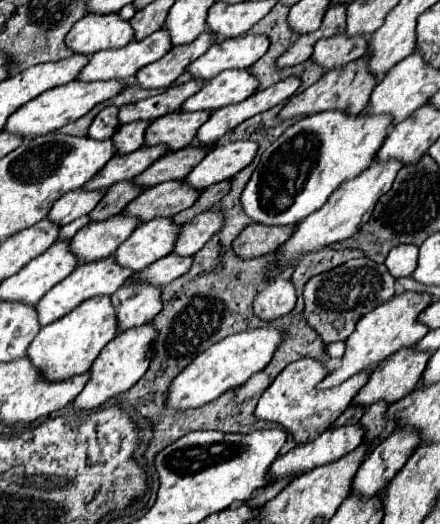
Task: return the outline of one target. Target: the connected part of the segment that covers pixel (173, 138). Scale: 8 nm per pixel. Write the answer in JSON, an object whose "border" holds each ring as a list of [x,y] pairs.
{"border":[[[171,112],[149,124],[145,130],[145,146],[165,144],[169,152],[191,146],[201,124],[205,124],[209,114],[205,112]]]}

